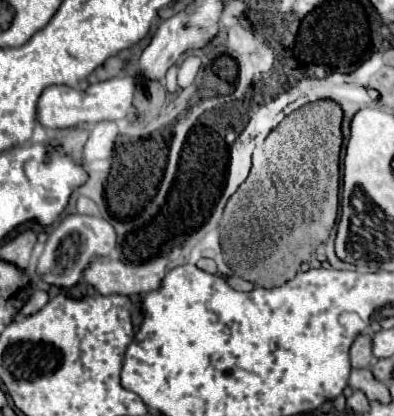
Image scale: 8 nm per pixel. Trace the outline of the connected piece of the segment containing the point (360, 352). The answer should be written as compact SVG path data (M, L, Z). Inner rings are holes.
M358 336L350 348L352 368L368 368L372 362L372 336Z

